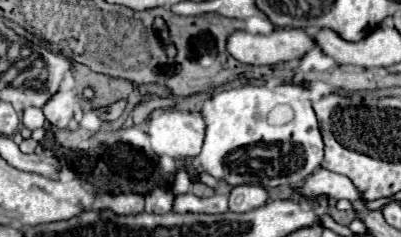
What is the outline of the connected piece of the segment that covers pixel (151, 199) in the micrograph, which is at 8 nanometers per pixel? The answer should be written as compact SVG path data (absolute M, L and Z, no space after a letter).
M155 188L153 192L149 192L145 196L145 210L153 212L153 214L167 214L173 208L173 192L171 190L163 190L163 188Z

